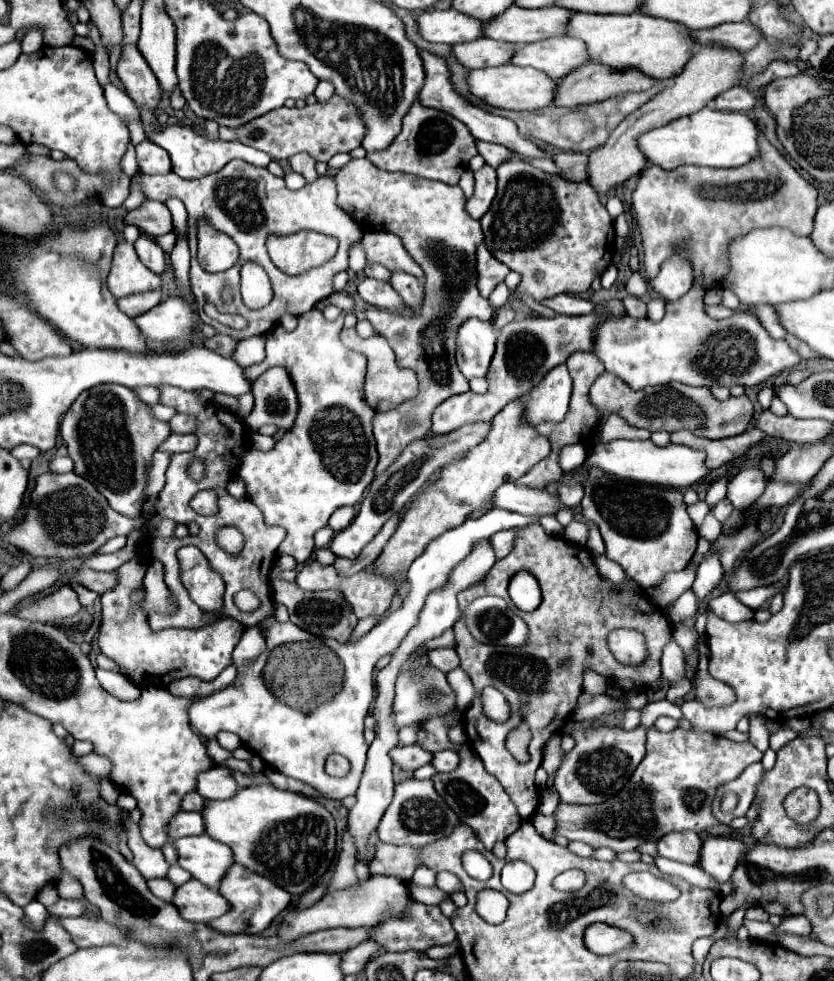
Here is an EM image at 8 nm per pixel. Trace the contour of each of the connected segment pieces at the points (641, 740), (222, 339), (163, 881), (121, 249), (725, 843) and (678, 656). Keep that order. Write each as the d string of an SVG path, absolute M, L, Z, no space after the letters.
M573 720L565 722L561 734L569 734L575 738L575 748L567 752L563 766L555 774L555 790L565 804L601 804L615 796L631 778L635 768L645 756L645 736L647 728L639 726L635 730L621 728L599 728L599 730L583 730L575 728Z
M215 334L215 336L211 336L211 338L205 338L203 346L209 348L209 350L213 350L213 352L217 352L217 354L221 354L221 356L233 356L233 350L235 350L237 342L239 342L239 340L233 340L231 336Z
M155 878L155 880L147 880L147 886L149 890L161 898L161 900L167 900L171 902L173 900L173 894L175 894L175 886L167 880L167 878Z
M119 242L113 254L111 272L107 276L107 286L113 296L123 298L123 296L137 294L137 292L159 290L161 276L141 264L133 244Z
M705 838L699 866L717 882L727 882L741 862L741 856L745 856L747 848L749 846L737 838Z
M671 638L671 642L663 650L661 668L663 668L663 678L669 684L685 680L685 658L683 658L683 650L675 644L673 638Z

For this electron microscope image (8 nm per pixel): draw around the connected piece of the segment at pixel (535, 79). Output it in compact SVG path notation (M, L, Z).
M513 64L469 72L471 92L475 96L479 96L483 102L497 106L497 108L507 108L507 110L539 110L539 108L553 104L557 84L559 84L559 80L545 76L545 72L541 72L541 70L521 68L521 66L513 66Z

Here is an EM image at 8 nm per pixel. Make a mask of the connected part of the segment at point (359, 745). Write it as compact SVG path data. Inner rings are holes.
M493 508L481 518L467 520L435 538L407 572L411 590L403 606L353 644L323 640L297 628L293 622L271 624L265 630L267 650L243 674L237 674L233 684L193 702L189 708L191 726L203 738L215 738L221 730L237 734L245 748L255 752L277 772L313 786L325 798L343 800L355 794L369 750L369 744L365 744L363 738L363 720L369 714L375 696L375 662L399 646L405 634L417 624L427 594L447 582L449 572L471 552L475 542L489 538L499 530L533 522L537 522L537 516ZM265 682L269 688L265 688ZM333 752L343 754L351 762L351 772L343 778L325 774L325 758Z

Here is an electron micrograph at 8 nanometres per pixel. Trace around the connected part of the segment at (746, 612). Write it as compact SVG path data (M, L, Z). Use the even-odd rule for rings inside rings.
M725 592L713 600L709 600L709 608L723 620L731 622L731 624L737 624L737 622L747 622L747 620L753 620L753 610L751 608L745 608L745 604L741 604L735 594L731 592Z

